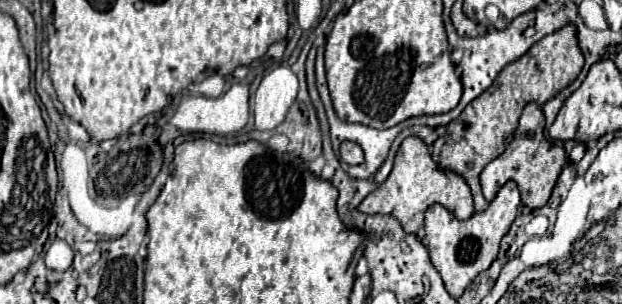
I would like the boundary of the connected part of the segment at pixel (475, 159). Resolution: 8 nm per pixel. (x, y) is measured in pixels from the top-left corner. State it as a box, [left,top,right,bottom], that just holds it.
[432,23,584,211]

